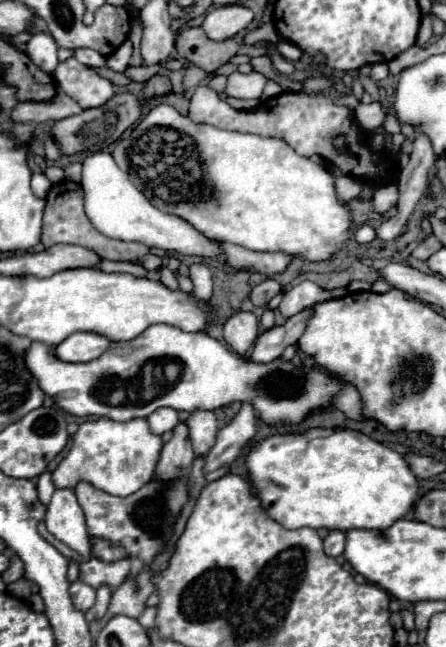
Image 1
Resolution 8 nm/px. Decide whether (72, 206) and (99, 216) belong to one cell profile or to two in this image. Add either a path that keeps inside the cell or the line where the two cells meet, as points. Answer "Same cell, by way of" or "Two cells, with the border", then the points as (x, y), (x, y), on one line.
Two cells, with the border (80, 183), (84, 191), (83, 205), (86, 216), (98, 232), (114, 240), (139, 242), (151, 249)

